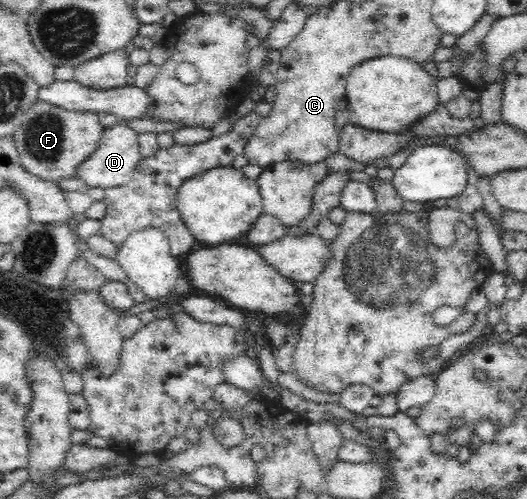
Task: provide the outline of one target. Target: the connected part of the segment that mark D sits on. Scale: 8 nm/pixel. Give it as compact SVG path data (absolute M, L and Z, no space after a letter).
M119 121L105 128L98 142L98 147L77 169L77 177L84 180L88 188L111 188L127 184L138 172L137 166L142 159L138 134L127 124Z

